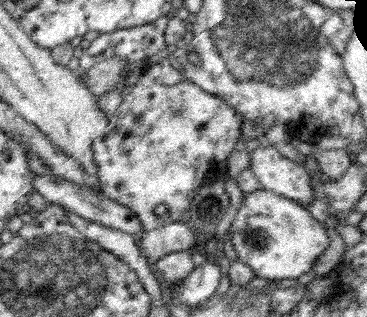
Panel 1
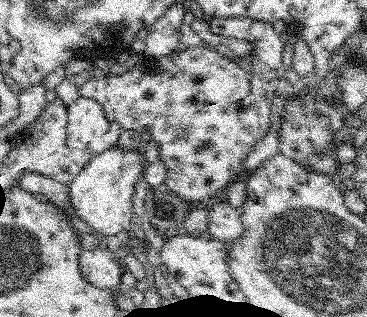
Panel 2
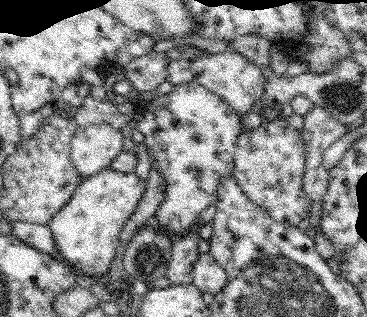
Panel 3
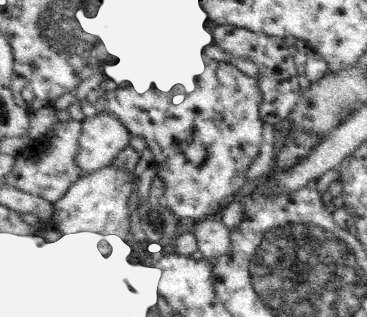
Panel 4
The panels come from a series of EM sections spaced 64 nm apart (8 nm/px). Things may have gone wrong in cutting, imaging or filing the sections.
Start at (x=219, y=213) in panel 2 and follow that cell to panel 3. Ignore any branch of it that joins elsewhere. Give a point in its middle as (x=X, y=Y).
(x=210, y=276)

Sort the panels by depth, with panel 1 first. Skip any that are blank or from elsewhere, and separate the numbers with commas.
1, 4, 2, 3

